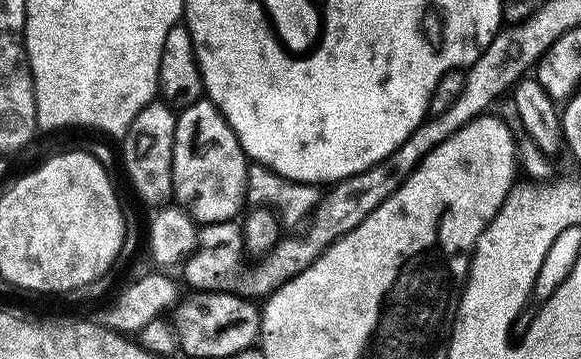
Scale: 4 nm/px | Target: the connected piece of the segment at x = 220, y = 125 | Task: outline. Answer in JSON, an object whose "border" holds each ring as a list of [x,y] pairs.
{"border":[[[199,99],[178,112],[173,141],[173,199],[196,224],[229,223],[239,210],[244,210],[248,166],[237,133],[210,99]]]}

